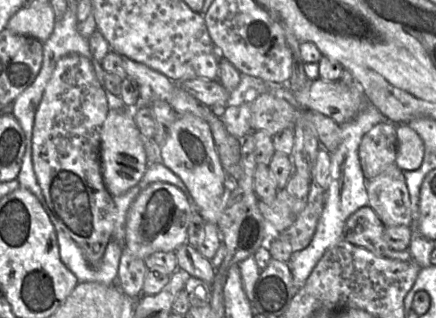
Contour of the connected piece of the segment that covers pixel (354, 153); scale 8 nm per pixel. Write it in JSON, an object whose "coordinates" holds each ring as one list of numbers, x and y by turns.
{"coordinates":[[367,102,354,119,340,125,341,143,337,150,330,154,331,166,327,199,318,220,316,231,310,244,303,250,292,252,291,258,287,262,297,289,304,286,325,251,339,240,344,239,343,229,349,216,359,208,368,205,367,180,364,177,359,160,359,145,366,132,374,125,385,121,387,121,386,117,374,105]]}

